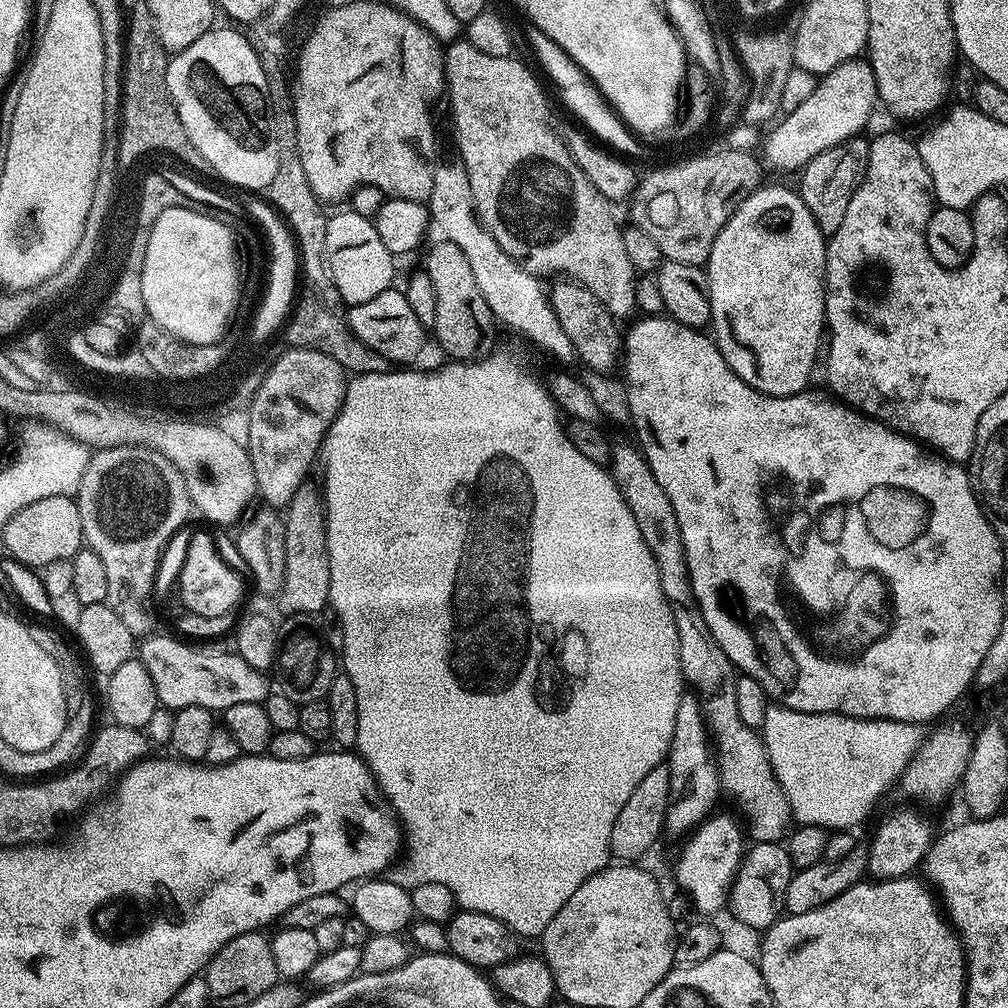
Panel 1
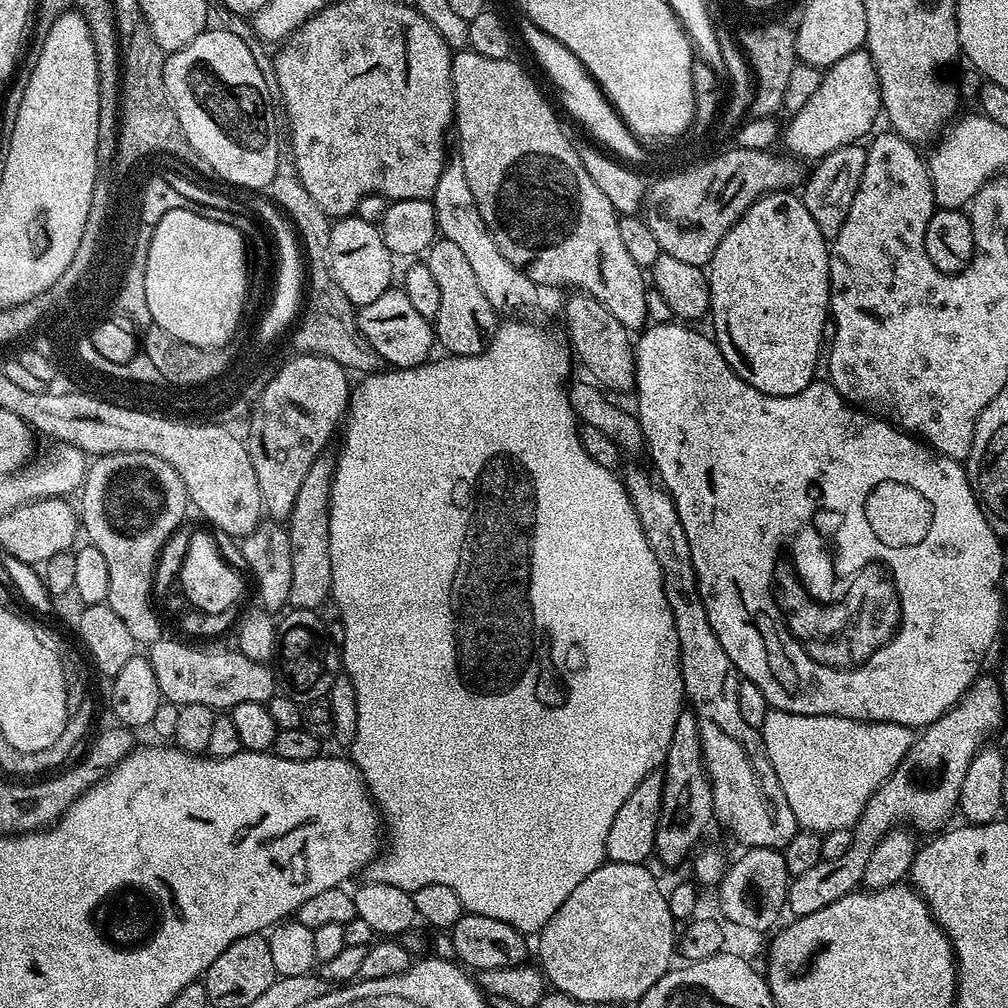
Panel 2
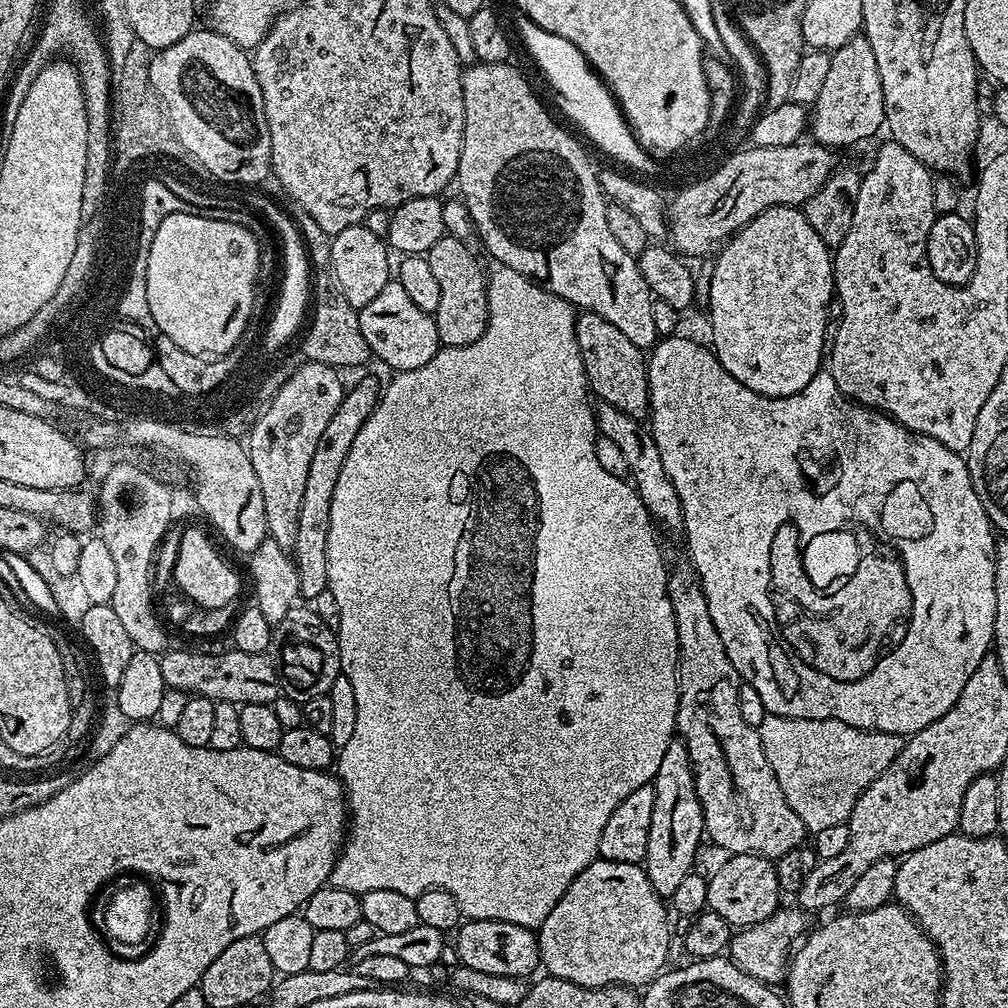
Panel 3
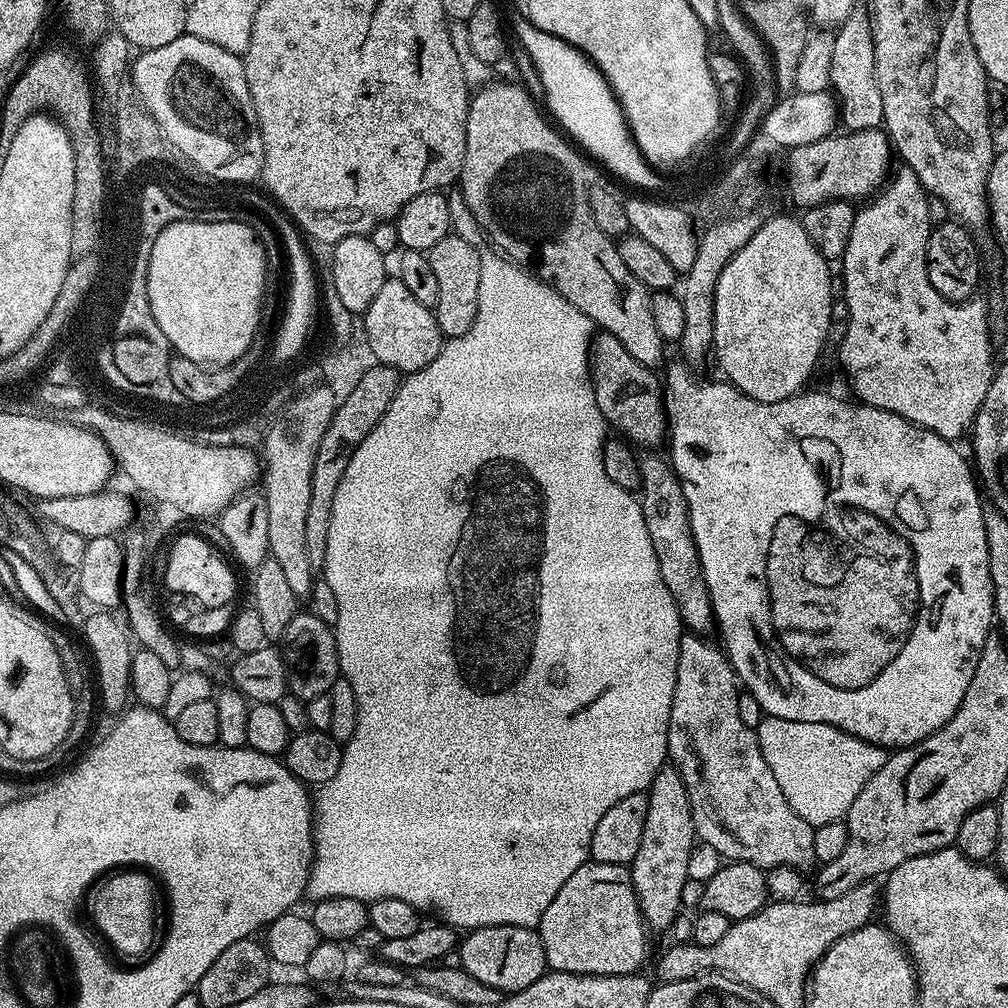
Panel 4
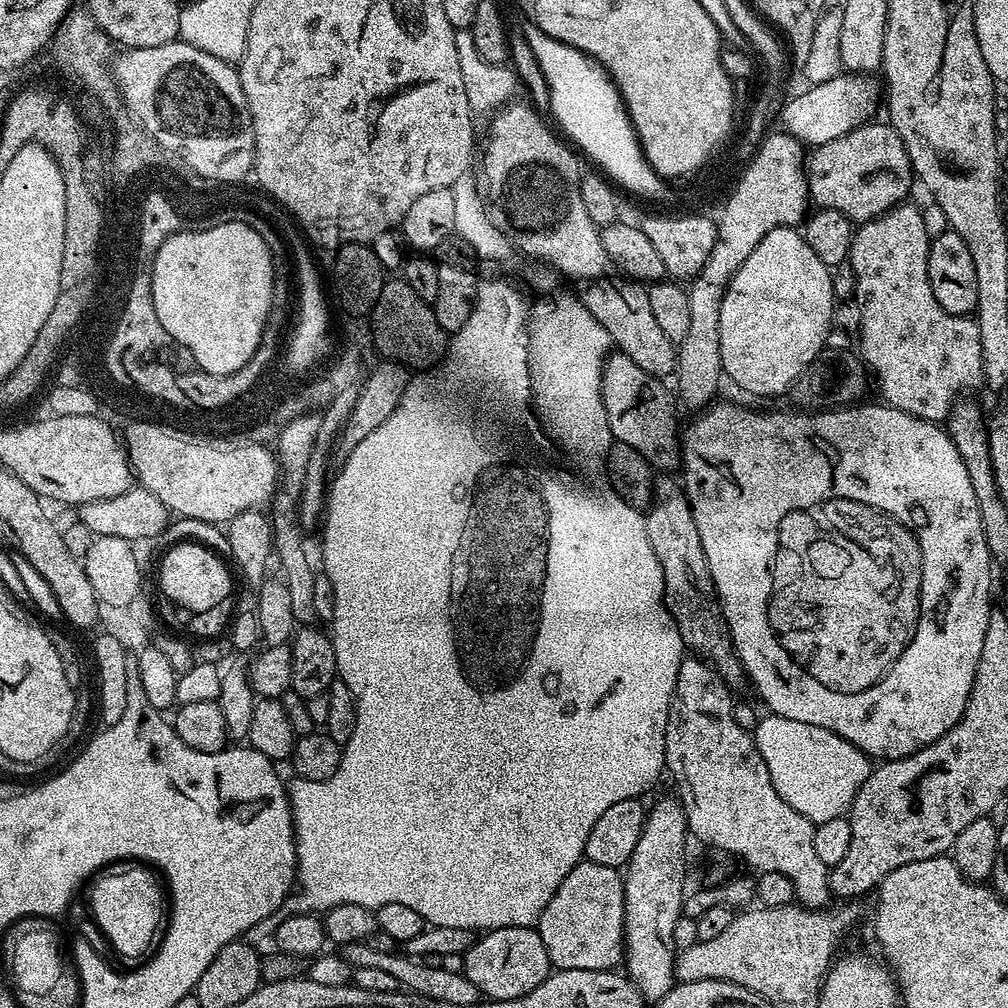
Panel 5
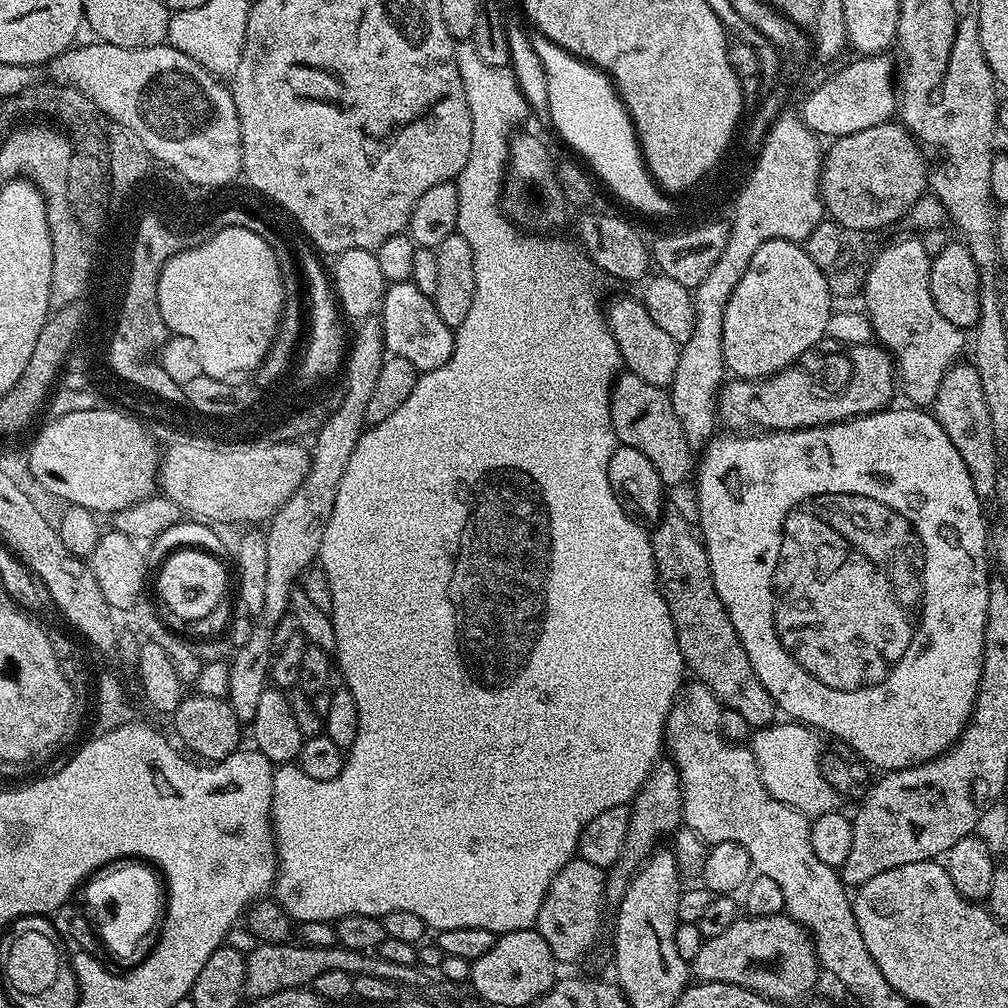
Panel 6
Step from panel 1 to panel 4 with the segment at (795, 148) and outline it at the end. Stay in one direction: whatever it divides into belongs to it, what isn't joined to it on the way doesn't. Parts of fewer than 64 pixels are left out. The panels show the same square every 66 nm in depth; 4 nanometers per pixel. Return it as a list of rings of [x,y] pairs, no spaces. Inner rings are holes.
[[[853,10],[846,22],[835,29],[834,55],[830,62],[830,88],[838,101],[838,120],[849,132],[880,128],[884,123],[882,94],[874,74],[874,34],[872,17],[867,11]]]

